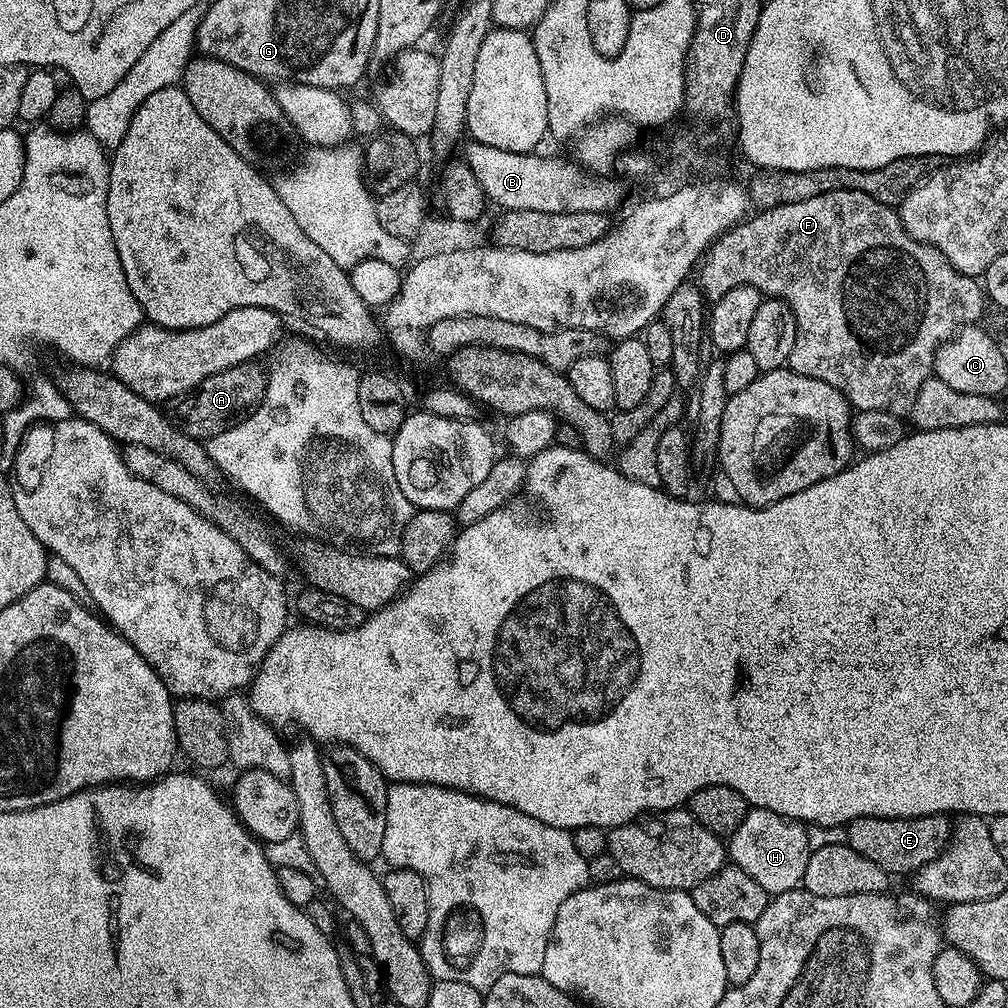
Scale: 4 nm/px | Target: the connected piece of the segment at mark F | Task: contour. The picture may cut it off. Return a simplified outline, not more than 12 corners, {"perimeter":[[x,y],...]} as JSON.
{"perimeter":[[862,190],[698,261],[796,320],[792,371],[907,417],[986,293]]}

